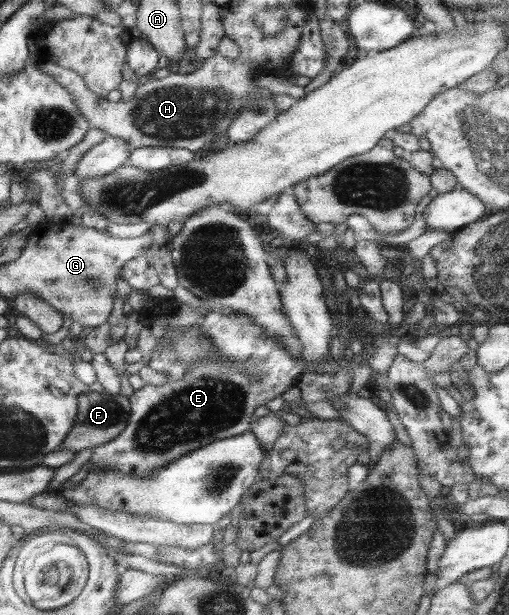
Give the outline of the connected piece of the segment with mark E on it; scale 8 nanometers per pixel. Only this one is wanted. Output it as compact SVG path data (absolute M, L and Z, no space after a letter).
M214 306L206 312L201 312L198 324L201 333L213 345L213 351L225 357L225 362L219 364L201 362L189 370L185 369L181 379L173 380L161 375L163 384L159 384L159 387L143 384L138 390L127 391L130 413L125 426L113 440L91 448L89 472L101 470L122 476L148 476L166 466L168 462L178 460L211 441L248 432L253 420L253 410L289 390L294 386L298 376L307 371L307 365L303 361L293 359L291 353L285 351L283 345L277 343L275 339L267 337L263 329L259 329L259 325L255 326L251 319L229 307Z

